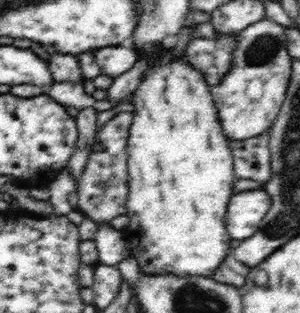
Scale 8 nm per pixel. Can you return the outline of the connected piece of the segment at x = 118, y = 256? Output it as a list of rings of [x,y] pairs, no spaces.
[[[109,223],[98,224],[95,238],[99,264],[117,265],[128,256],[126,238],[122,230],[117,230]]]

